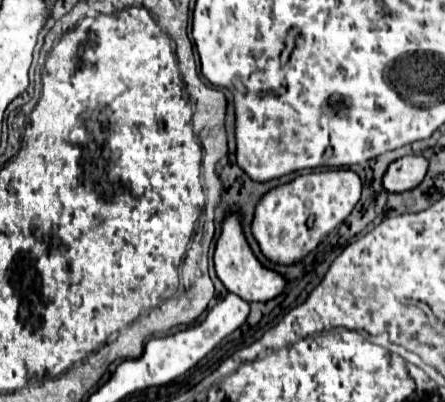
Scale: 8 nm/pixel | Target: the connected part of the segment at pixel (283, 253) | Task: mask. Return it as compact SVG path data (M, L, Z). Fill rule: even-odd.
M321 170L297 176L293 182L267 192L255 210L253 236L267 260L283 266L303 262L321 240L341 224L361 198L361 180L351 170Z

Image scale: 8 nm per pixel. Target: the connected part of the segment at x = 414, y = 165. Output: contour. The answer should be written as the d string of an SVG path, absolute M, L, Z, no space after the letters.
M403 156L387 168L383 176L383 188L393 194L413 190L415 186L421 184L425 172L427 172L427 160L423 156Z

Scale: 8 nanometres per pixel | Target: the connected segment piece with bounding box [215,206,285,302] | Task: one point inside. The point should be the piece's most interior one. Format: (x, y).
(237, 268)

